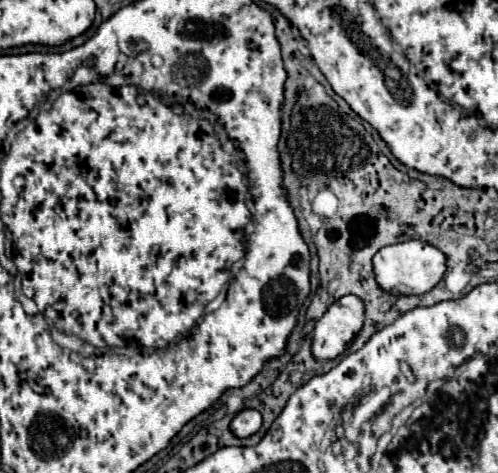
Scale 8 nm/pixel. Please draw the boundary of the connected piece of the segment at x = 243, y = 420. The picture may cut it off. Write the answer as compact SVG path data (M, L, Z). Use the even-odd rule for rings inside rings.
M240 410L232 424L230 424L230 430L238 436L238 438L248 438L252 434L256 434L262 426L262 416L258 410Z

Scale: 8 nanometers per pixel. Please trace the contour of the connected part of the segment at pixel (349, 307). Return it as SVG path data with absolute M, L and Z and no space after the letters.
M354 294L336 300L316 322L312 354L318 360L334 360L358 336L364 326L364 302Z

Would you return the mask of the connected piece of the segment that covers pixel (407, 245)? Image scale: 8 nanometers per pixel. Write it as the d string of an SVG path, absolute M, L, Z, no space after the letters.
M406 240L382 248L374 256L378 286L390 294L424 294L432 290L446 272L446 254L424 240Z

